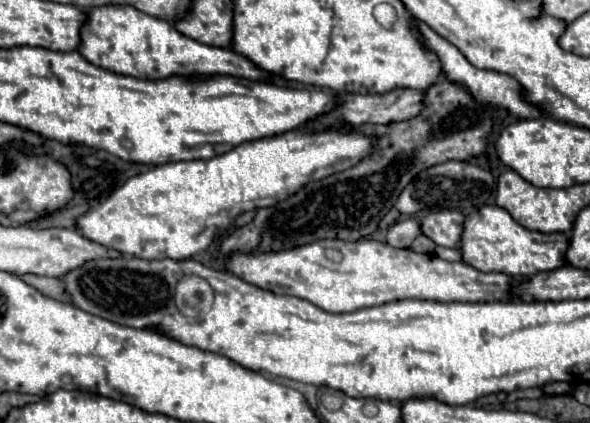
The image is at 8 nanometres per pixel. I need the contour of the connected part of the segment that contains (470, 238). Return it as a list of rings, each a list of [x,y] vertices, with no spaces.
[[[482,206],[480,210],[466,216],[462,234],[462,256],[464,262],[482,272],[502,272],[514,278],[534,276],[536,272],[556,270],[566,266],[568,236],[562,232],[544,234],[520,226],[510,214],[500,206]]]

